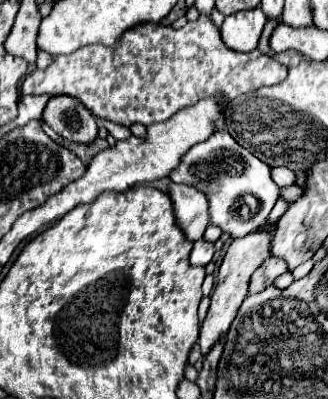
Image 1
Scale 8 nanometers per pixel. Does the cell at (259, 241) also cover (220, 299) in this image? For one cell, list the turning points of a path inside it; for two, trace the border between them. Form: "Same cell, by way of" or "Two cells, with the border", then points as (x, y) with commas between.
Same cell, by way of (229, 284)

